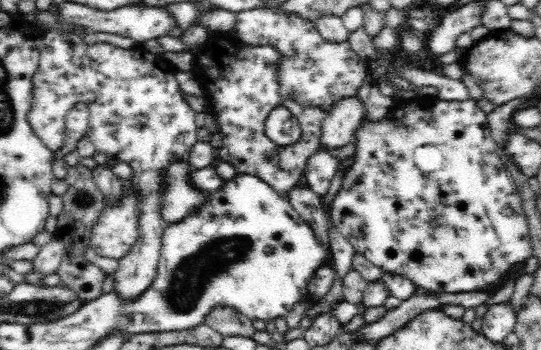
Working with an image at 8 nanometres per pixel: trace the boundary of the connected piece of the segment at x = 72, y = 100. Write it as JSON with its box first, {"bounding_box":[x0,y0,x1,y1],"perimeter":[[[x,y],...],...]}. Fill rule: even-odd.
{"bounding_box":[26,32,198,303],"perimeter":[[[51,32],[42,34],[42,47],[38,69],[32,75],[33,101],[26,113],[26,120],[32,131],[52,151],[61,146],[65,133],[66,113],[78,103],[83,102],[89,109],[87,138],[104,155],[114,155],[125,161],[133,169],[133,184],[141,195],[139,203],[139,236],[132,249],[119,259],[118,268],[113,273],[113,290],[125,303],[140,299],[154,281],[160,259],[162,236],[167,228],[160,218],[160,195],[162,195],[162,171],[172,159],[188,159],[188,149],[198,142],[196,113],[189,107],[184,92],[176,79],[179,70],[169,65],[163,54],[152,54],[143,46],[123,49],[107,42],[87,45],[82,36],[72,32]]]}

